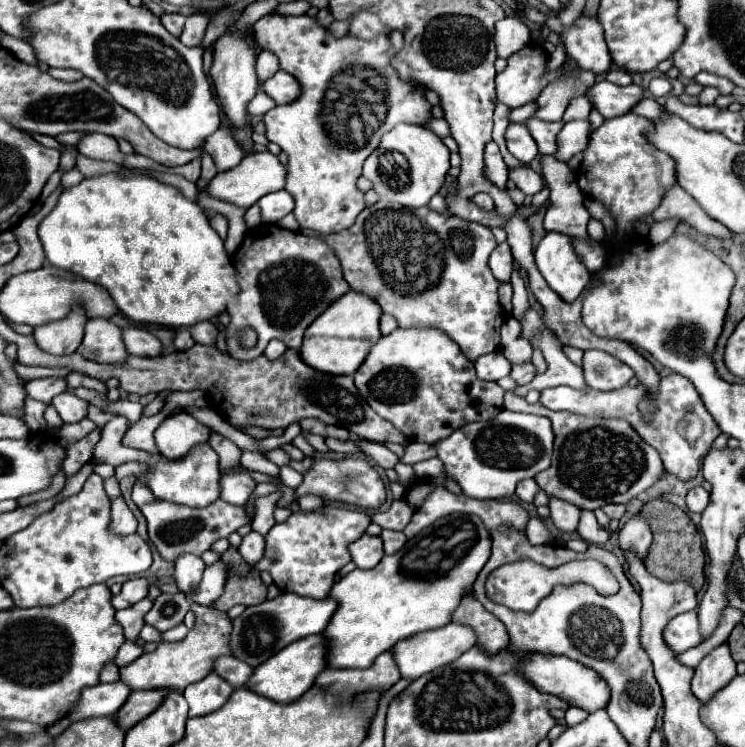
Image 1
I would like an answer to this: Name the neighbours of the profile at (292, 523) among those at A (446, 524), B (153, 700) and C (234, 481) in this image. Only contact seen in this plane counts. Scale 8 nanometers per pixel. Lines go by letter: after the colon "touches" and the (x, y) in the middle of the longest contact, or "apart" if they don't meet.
A: touches (330, 589)
B: apart
C: apart

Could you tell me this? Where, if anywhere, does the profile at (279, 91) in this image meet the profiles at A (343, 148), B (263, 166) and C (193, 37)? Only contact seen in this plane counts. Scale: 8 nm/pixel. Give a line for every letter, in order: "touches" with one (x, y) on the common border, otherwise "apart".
A: touches (298, 84)
B: apart
C: apart

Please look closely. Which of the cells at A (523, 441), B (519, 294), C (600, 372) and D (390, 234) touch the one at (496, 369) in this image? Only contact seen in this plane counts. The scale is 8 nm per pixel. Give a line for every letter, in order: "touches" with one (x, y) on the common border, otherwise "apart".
A: apart
B: apart
C: apart
D: touches (486, 354)

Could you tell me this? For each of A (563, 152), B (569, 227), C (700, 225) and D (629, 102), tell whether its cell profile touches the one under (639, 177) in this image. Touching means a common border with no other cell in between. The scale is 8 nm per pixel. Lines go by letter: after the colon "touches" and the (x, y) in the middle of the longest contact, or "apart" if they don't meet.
A: touches (586, 143)
B: touches (578, 185)
C: touches (661, 202)
D: touches (618, 116)

